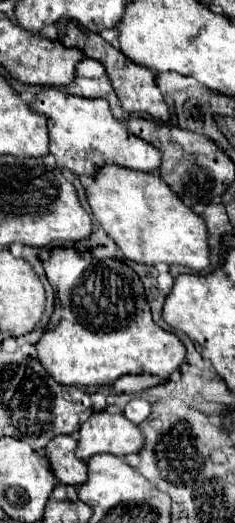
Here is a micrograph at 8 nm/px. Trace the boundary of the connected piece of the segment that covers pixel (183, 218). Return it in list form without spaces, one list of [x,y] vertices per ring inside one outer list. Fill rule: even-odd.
[[[102,164],[94,176],[94,182],[86,188],[86,200],[92,208],[92,214],[100,222],[100,226],[106,230],[106,234],[116,242],[124,258],[134,260],[138,264],[182,264],[196,272],[202,272],[210,266],[208,260],[208,234],[204,220],[194,214],[188,206],[182,204],[166,184],[162,184],[162,178],[154,172],[138,172],[130,168],[120,168],[116,164]]]

